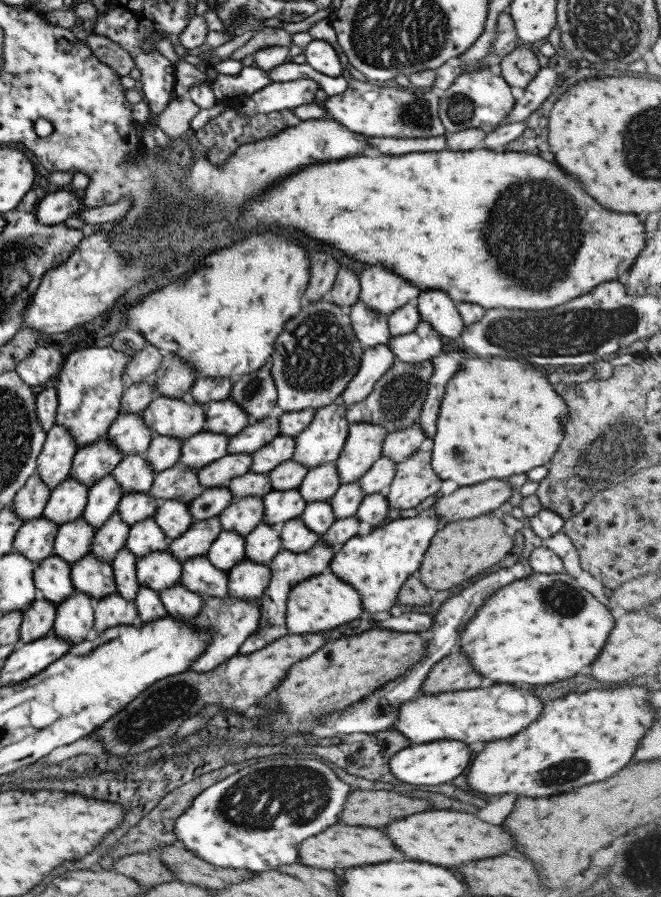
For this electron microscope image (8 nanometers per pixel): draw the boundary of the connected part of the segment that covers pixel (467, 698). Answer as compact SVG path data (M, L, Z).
M489 686L477 690L459 690L437 694L431 698L417 696L415 702L405 702L399 710L397 728L411 742L431 742L431 740L459 740L465 744L491 742L499 738L509 738L519 730L527 728L543 710L543 704L533 692L519 690L513 686Z

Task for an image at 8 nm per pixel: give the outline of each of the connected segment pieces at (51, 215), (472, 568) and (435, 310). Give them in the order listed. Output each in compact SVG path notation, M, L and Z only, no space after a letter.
M50 189L39 200L35 208L35 221L39 225L55 226L63 223L67 218L79 210L76 193L67 189Z
M485 513L479 518L471 520L457 520L441 528L435 538L431 538L431 544L423 556L419 572L419 580L427 588L435 590L447 590L455 584L461 584L463 580L483 572L485 568L491 568L497 564L503 556L509 554L513 546L511 536L506 533L501 518L495 518L498 513Z
M421 290L416 304L420 320L429 322L429 326L445 338L458 338L464 324L457 312L455 302L441 290Z

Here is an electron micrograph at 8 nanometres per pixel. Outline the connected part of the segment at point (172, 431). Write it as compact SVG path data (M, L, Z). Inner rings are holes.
M157 395L139 414L153 436L171 436L182 441L203 430L204 408L197 402L185 403L179 398Z

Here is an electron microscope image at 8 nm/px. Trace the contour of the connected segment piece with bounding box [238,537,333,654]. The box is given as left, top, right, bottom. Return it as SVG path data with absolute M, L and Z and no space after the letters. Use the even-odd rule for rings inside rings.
M319 537L317 542L311 546L310 550L295 554L295 552L280 549L279 552L271 558L271 562L268 564L270 572L269 582L267 586L265 586L263 594L257 599L261 616L259 621L257 621L255 632L251 633L250 636L242 642L238 654L249 654L260 648L267 647L267 644L270 644L270 642L273 642L276 638L281 638L288 633L285 624L285 604L287 602L289 590L291 590L297 582L321 574L323 568L329 564L329 560L332 556L331 546L325 544L323 538Z

